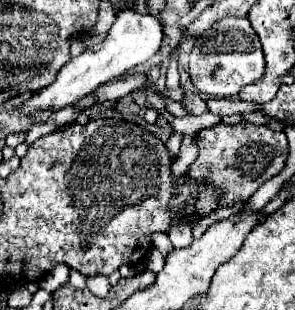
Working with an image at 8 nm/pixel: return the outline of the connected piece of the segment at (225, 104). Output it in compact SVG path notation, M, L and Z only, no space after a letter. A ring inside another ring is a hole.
M211 98L211 100L207 100L207 110L209 110L211 114L217 114L217 116L227 116L227 114L245 114L245 112L255 112L257 108L261 108L261 106L257 106L257 104L251 104L251 102L243 102L243 100L233 100L233 98Z

